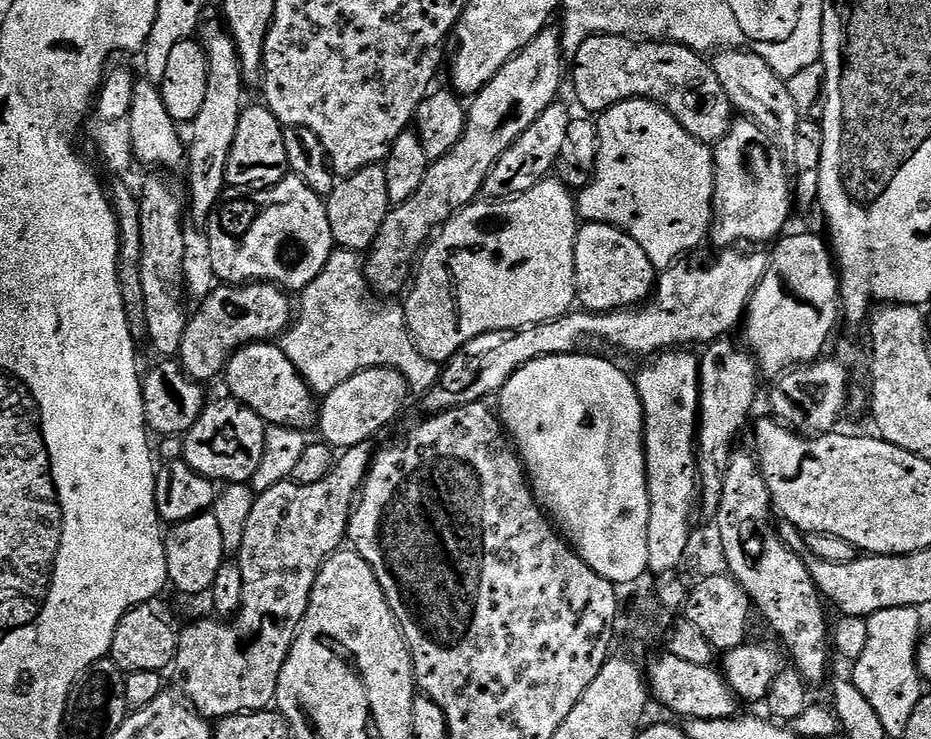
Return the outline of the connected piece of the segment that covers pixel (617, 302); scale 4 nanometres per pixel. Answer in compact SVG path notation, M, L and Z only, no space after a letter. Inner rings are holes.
M584 222L577 227L574 242L574 274L576 299L589 313L618 312L635 309L658 284L658 270L646 258L646 250L621 228L609 224Z

